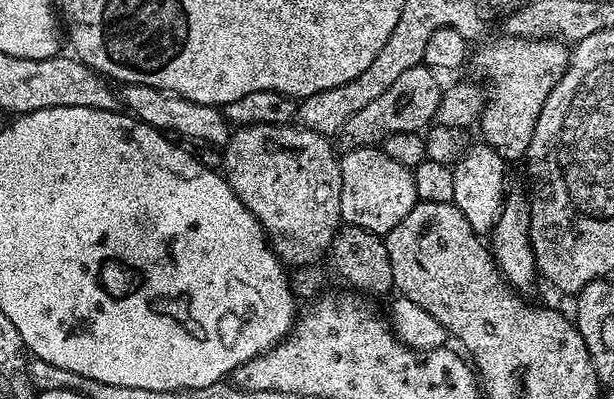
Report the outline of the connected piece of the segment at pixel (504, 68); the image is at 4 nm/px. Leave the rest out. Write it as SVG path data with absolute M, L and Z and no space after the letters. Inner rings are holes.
M497 37L478 47L481 48L478 51L476 48L471 63L477 66L487 88L485 110L479 119L479 127L485 130L484 142L495 148L506 161L524 160L529 154L531 137L535 137L539 113L569 68L570 48L556 39L516 37Z

